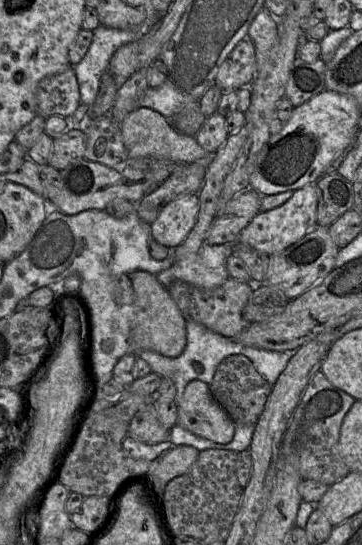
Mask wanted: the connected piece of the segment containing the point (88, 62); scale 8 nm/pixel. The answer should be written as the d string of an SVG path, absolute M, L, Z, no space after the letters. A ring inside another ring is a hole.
M102 24L93 31L93 40L87 53L78 64L71 65L79 84L80 100L82 104L88 107L94 104L99 91L102 74L108 71L112 55L119 47L139 39L141 31L144 30L121 30L110 28Z

